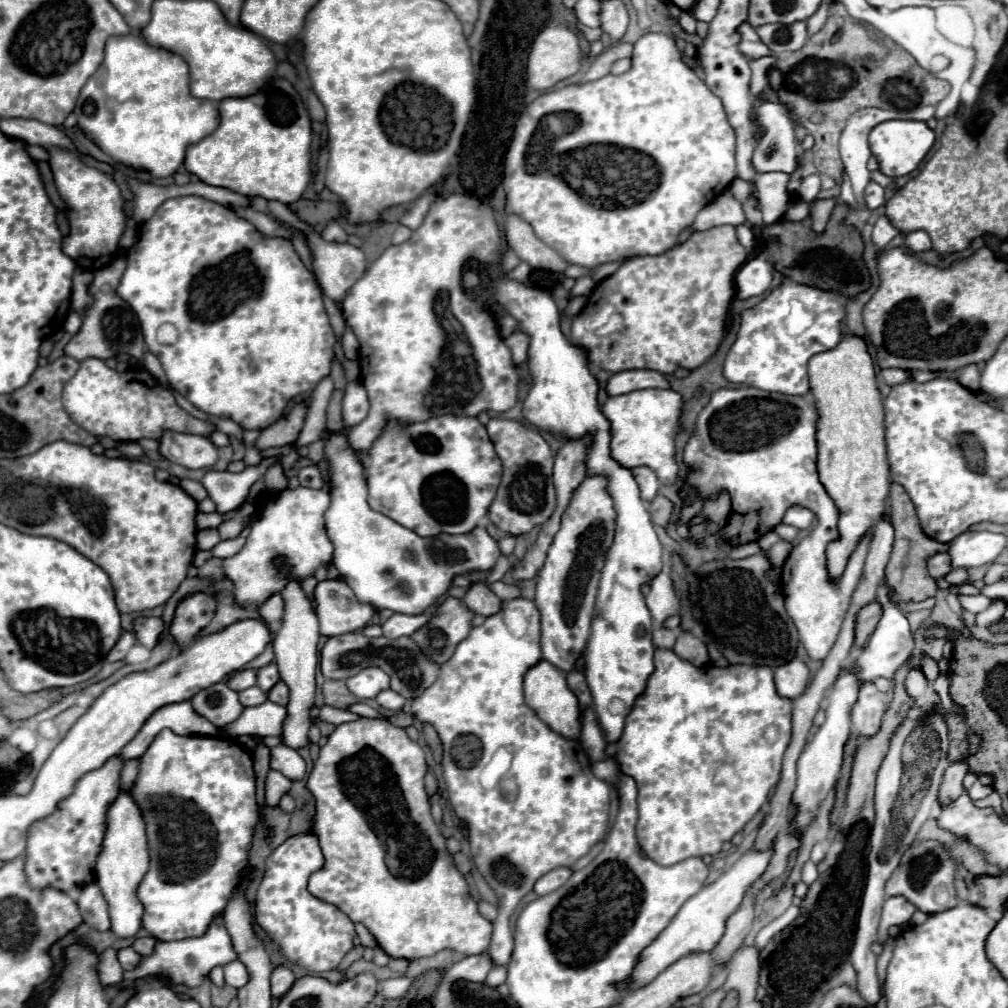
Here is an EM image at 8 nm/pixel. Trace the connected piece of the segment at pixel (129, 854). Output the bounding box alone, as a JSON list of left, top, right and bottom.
[96,790,148,938]

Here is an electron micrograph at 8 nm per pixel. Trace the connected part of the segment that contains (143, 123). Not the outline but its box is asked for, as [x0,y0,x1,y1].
[74,32,218,178]

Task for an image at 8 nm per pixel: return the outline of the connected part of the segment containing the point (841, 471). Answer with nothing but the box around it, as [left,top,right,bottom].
[808,334,890,580]

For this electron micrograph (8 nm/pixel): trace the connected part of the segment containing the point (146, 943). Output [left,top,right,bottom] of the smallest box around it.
[132,936,156,956]

